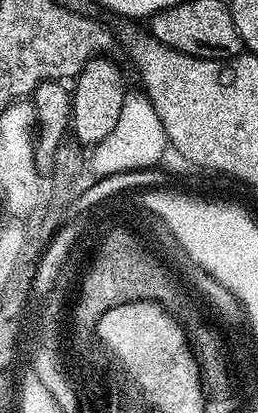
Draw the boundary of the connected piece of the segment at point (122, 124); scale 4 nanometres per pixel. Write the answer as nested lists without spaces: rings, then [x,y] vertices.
[[[127,92],[124,105],[120,109],[119,122],[112,129],[112,133],[96,146],[93,146],[88,157],[88,169],[99,179],[105,179],[114,174],[140,169],[153,168],[166,152],[168,142],[160,117],[156,115],[155,108],[143,92]]]

